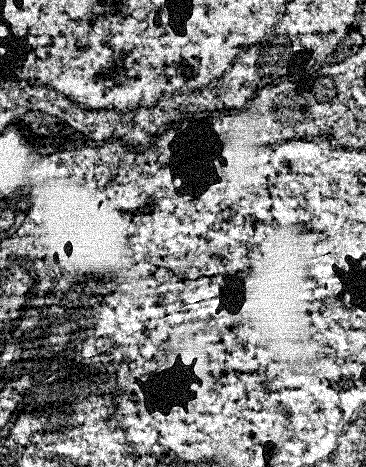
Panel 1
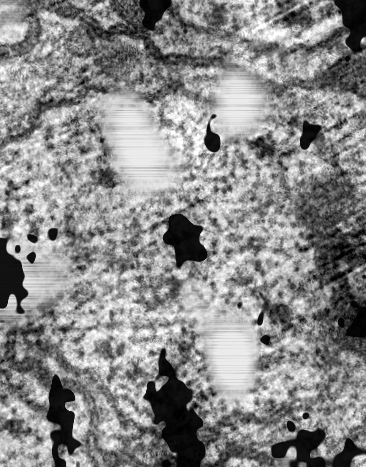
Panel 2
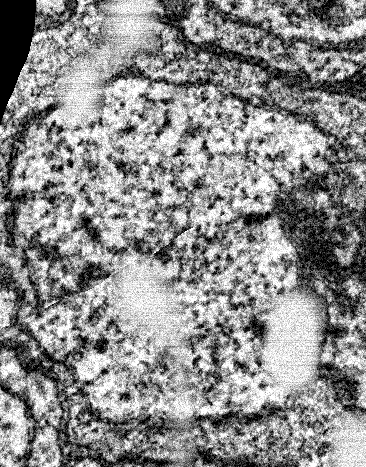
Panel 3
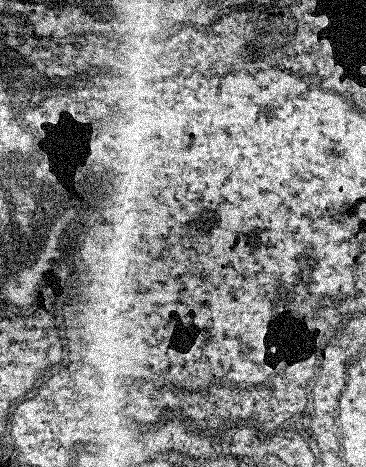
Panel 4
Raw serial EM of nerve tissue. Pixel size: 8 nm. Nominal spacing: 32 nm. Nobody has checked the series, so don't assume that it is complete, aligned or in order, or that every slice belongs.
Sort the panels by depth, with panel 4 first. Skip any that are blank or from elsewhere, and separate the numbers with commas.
4, 3, 2, 1

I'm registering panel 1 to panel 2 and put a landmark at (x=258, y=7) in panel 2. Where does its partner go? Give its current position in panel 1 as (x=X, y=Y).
(x=145, y=64)

